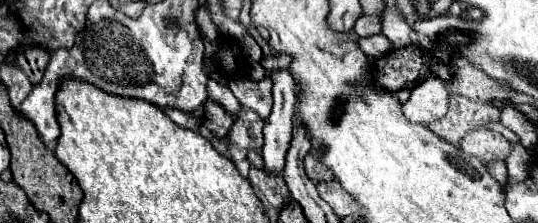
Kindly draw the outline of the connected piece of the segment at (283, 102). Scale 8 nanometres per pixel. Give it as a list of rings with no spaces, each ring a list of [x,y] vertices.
[[[288,70],[270,72],[274,80],[274,108],[264,126],[264,168],[266,174],[280,174],[286,162],[286,150],[290,148],[290,136],[296,114],[296,84]]]

